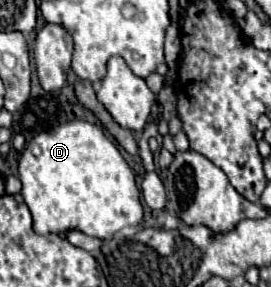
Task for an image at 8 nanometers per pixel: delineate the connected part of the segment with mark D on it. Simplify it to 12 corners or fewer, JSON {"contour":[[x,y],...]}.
{"contour":[[86,120],[18,160],[36,234],[142,222],[134,172]]}

